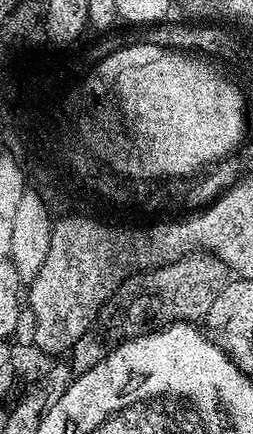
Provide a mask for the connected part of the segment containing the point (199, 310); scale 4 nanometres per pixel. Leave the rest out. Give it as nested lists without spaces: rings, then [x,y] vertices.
[[[193,252],[182,260],[129,276],[104,303],[90,330],[86,330],[86,334],[82,334],[82,338],[78,338],[72,347],[70,367],[73,373],[79,374],[98,366],[98,362],[105,360],[117,344],[149,331],[150,326],[203,321],[214,306],[216,296],[226,290],[229,279],[228,265],[206,252]]]

